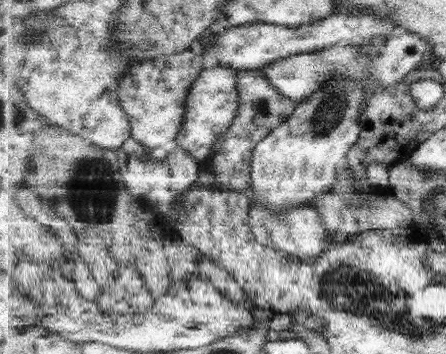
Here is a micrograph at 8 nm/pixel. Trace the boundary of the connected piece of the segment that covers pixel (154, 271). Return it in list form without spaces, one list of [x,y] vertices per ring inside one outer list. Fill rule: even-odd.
[[[47,123],[34,138],[34,156],[31,157],[30,170],[24,186],[35,191],[41,199],[49,203],[54,210],[65,218],[74,229],[78,239],[105,248],[120,263],[120,266],[136,269],[146,281],[154,297],[165,295],[176,282],[188,280],[192,272],[202,264],[214,264],[211,256],[187,245],[177,231],[166,221],[162,213],[151,209],[144,200],[138,200],[126,186],[122,176],[119,158],[115,149],[102,148],[92,144],[85,137],[78,136],[61,126]]]

